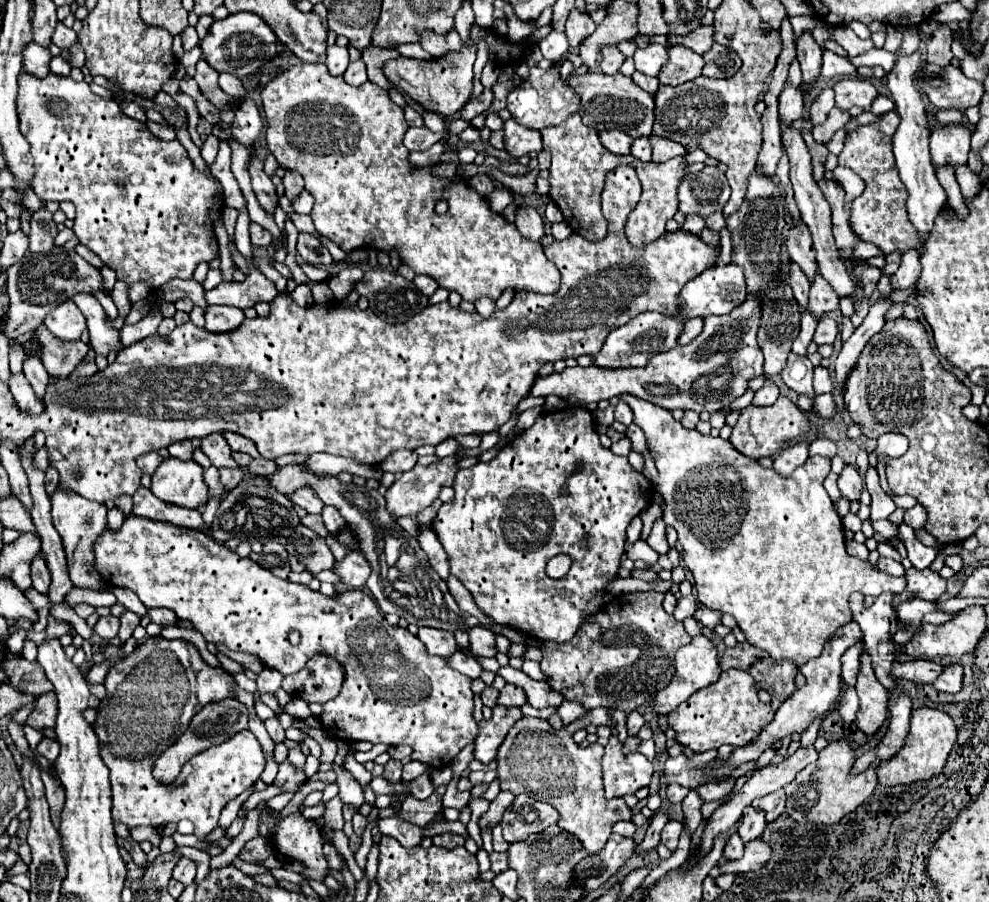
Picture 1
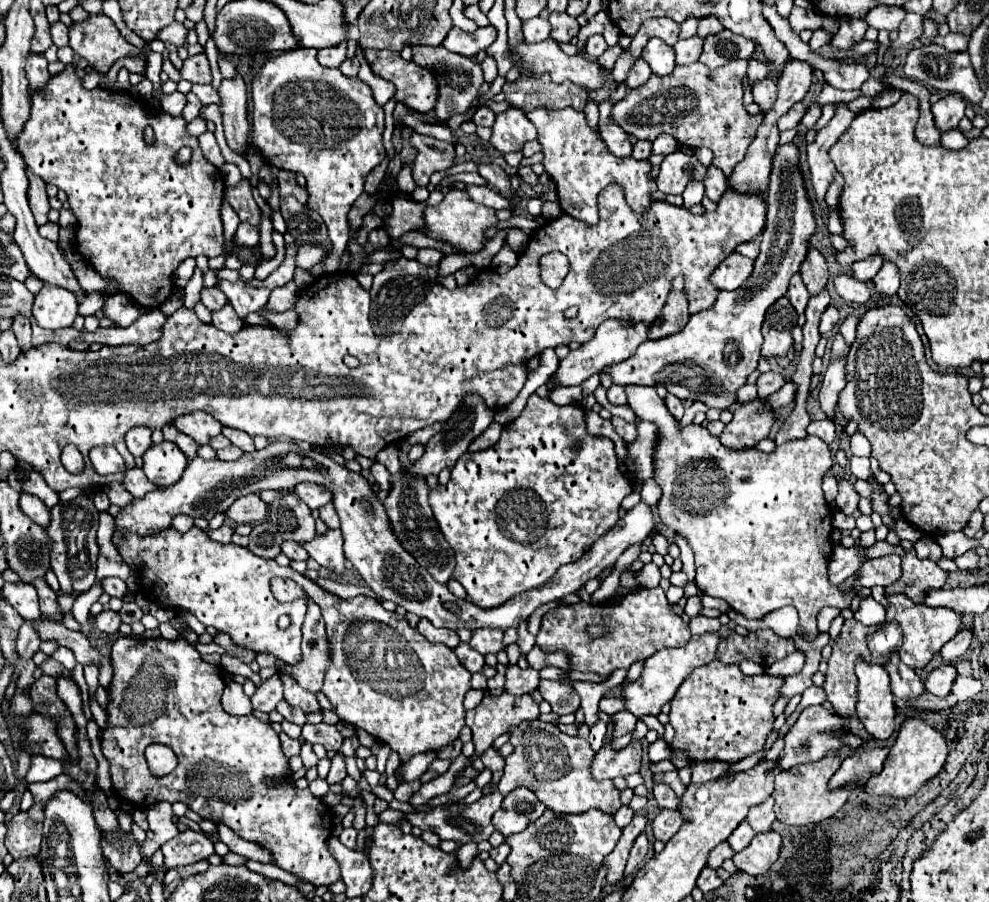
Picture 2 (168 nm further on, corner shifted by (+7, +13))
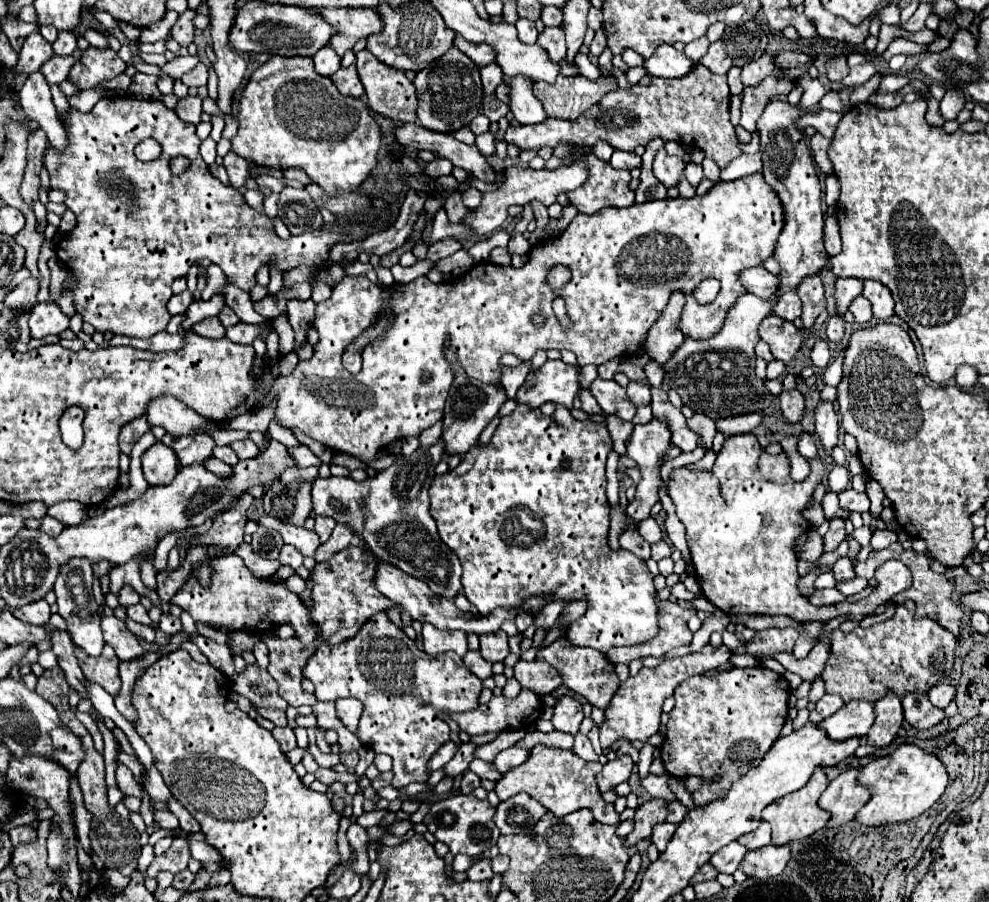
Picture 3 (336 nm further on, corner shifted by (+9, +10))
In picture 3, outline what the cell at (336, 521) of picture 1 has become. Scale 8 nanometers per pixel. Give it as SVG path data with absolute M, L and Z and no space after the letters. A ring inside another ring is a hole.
M320 515L316 517L316 527L314 527L314 531L320 535L320 541L322 541L322 543L326 543L326 539L330 537L334 525L336 525L336 521L332 521L332 517L320 517Z

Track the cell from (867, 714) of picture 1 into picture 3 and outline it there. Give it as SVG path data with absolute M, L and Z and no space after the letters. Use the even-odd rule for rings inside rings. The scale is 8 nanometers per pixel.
M892 691L886 693L886 697L880 697L874 703L874 713L876 713L876 721L868 731L868 745L874 747L886 747L892 743L892 739L898 735L900 727L902 727L902 705L900 705L900 697Z

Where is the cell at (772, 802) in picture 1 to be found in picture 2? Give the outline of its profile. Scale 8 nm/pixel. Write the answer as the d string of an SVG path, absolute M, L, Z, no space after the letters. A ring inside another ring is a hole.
M768 798L762 806L756 806L752 812L748 812L748 824L756 834L772 830L772 822L774 822L772 806L774 806L774 800Z

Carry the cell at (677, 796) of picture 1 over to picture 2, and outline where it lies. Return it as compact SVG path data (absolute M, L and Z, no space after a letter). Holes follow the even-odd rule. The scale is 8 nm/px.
M656 784L654 786L654 798L658 802L660 808L668 808L668 810L678 810L678 796L674 794L674 790L666 784Z

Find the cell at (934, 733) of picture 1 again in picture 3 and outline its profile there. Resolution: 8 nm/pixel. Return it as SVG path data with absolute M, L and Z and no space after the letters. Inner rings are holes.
M904 743L890 755L870 761L860 773L860 783L868 787L872 797L858 811L856 819L864 825L880 825L888 821L898 823L910 821L928 811L944 793L948 785L948 773L944 763L934 753L924 751L914 743Z

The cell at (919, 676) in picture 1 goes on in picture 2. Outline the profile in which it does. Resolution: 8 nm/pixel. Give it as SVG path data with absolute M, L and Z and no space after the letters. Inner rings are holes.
M964 626L954 638L952 638L952 642L948 642L944 648L942 648L942 656L944 656L944 660L948 662L948 660L956 660L958 656L962 656L966 650L968 650L968 646L970 646L970 642L972 642L972 628L970 626Z

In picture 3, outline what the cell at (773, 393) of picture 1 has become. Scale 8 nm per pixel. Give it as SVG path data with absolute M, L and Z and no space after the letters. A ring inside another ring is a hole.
M782 389L782 393L778 395L778 405L782 415L796 423L802 419L802 411L804 411L804 397L798 389Z

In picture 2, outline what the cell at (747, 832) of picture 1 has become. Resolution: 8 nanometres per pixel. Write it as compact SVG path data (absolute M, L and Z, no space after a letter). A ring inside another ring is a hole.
M744 820L742 822L742 826L738 826L732 834L730 834L730 838L726 840L728 844L730 844L730 848L734 850L734 854L736 852L740 852L740 850L744 850L750 842L752 842L752 838L754 838L754 830L750 828L750 824Z

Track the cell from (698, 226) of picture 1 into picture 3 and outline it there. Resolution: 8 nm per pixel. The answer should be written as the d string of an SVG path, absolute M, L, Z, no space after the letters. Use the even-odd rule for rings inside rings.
M688 163L686 165L686 171L684 171L684 177L688 179L688 183L692 185L692 187L698 187L698 183L702 181L702 167L700 165L694 165L694 163Z

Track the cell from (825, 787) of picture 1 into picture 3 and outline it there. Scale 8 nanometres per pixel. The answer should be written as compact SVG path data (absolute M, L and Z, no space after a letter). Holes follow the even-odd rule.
M820 767L810 777L808 785L804 785L796 793L790 793L788 797L780 797L780 801L772 801L762 811L762 819L772 825L772 843L774 845L784 845L784 843L790 843L790 841L798 841L798 839L810 837L818 829L826 827L828 813L824 813L824 809L820 809L820 805L818 805L818 797L822 795L822 791L826 787L828 787L828 777L824 773L824 767Z

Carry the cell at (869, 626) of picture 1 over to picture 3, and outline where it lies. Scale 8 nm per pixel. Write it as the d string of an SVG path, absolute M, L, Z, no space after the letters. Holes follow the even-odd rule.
M906 693L902 697L904 719L916 729L930 729L944 719L944 711L936 709L926 693Z

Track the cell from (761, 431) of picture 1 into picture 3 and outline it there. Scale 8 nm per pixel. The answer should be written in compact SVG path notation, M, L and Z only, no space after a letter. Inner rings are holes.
M740 433L726 437L712 467L712 473L718 477L724 495L736 489L742 481L756 479L760 475L758 471L760 453L762 447L758 445L754 433Z

